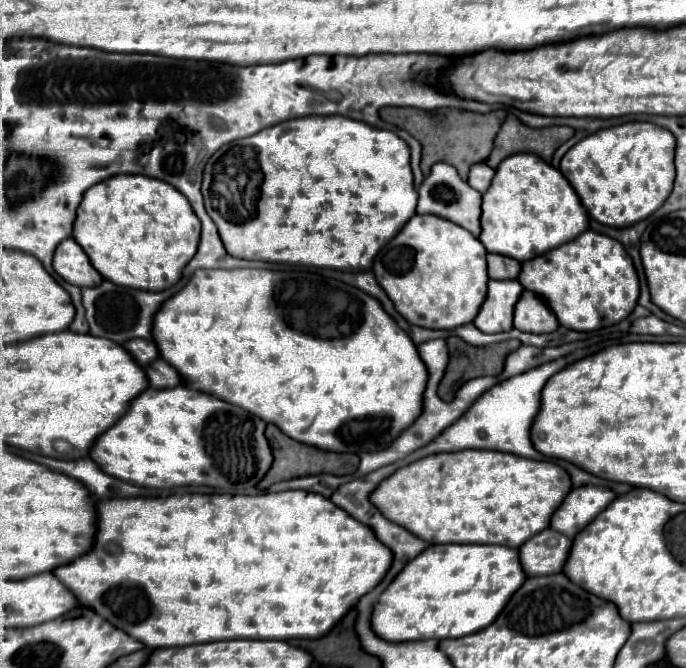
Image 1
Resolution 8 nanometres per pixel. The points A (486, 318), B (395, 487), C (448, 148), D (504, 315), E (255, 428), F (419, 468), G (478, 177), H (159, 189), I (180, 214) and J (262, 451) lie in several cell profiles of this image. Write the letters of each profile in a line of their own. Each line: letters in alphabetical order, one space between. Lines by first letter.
A D
B F
C
E J
G
H I

